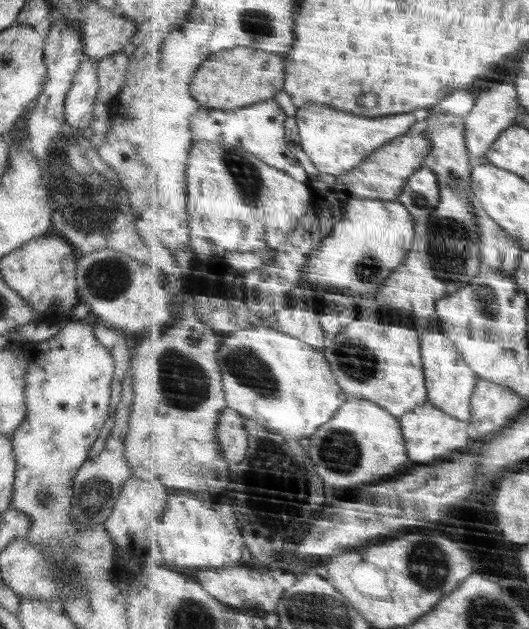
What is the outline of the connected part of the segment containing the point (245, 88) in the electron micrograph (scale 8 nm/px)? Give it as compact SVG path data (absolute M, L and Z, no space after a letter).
M241 46L218 52L194 76L192 92L203 107L234 110L276 98L285 91L286 56L256 47Z

